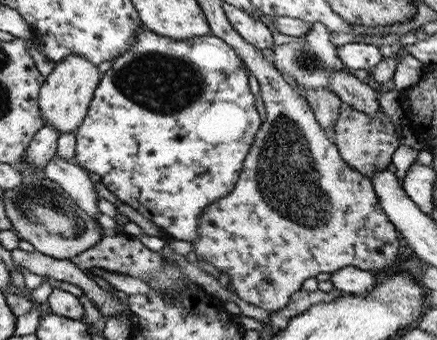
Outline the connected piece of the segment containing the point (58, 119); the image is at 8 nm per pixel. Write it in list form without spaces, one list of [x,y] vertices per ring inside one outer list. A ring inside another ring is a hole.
[[[67,55],[63,61],[56,62],[53,71],[47,76],[38,94],[38,107],[47,126],[61,133],[74,133],[85,120],[102,74],[97,64],[81,55]]]

